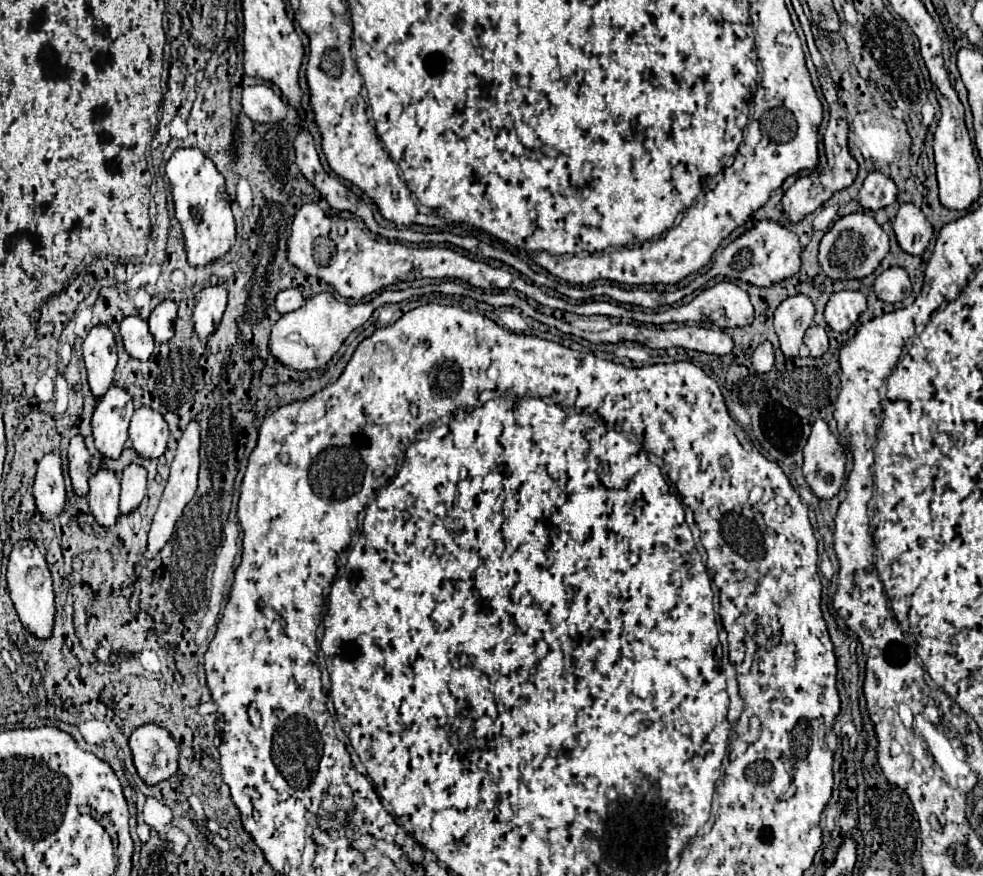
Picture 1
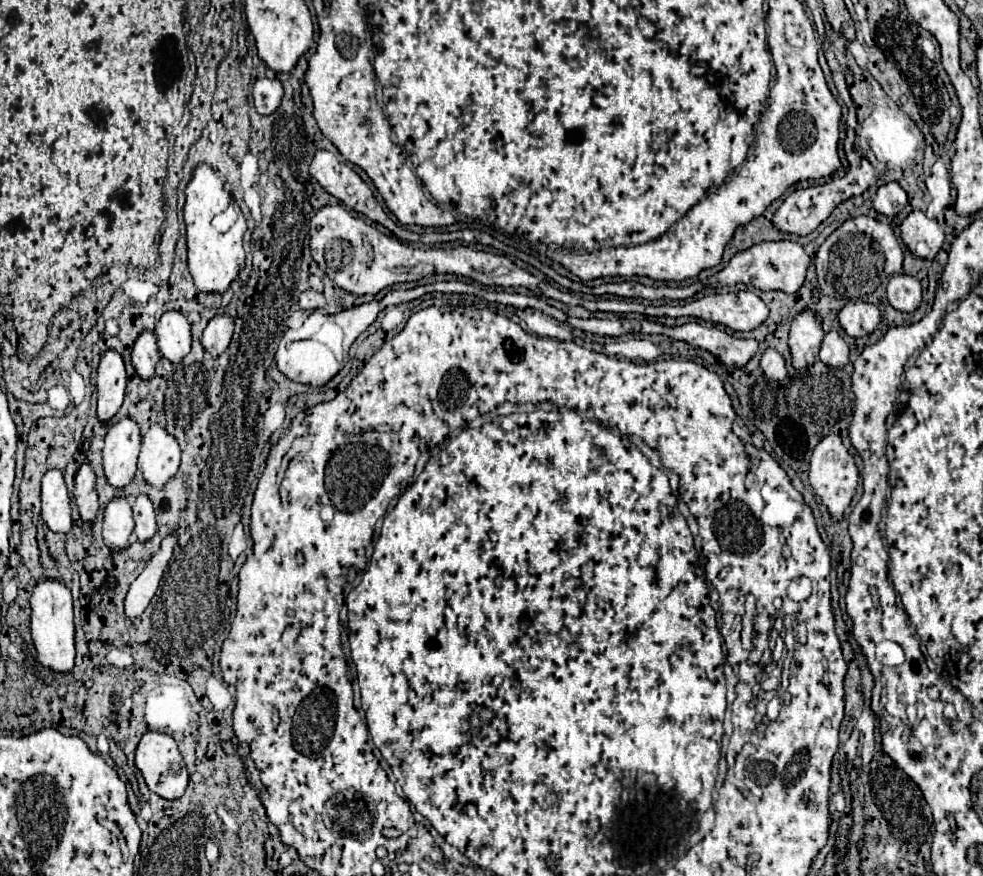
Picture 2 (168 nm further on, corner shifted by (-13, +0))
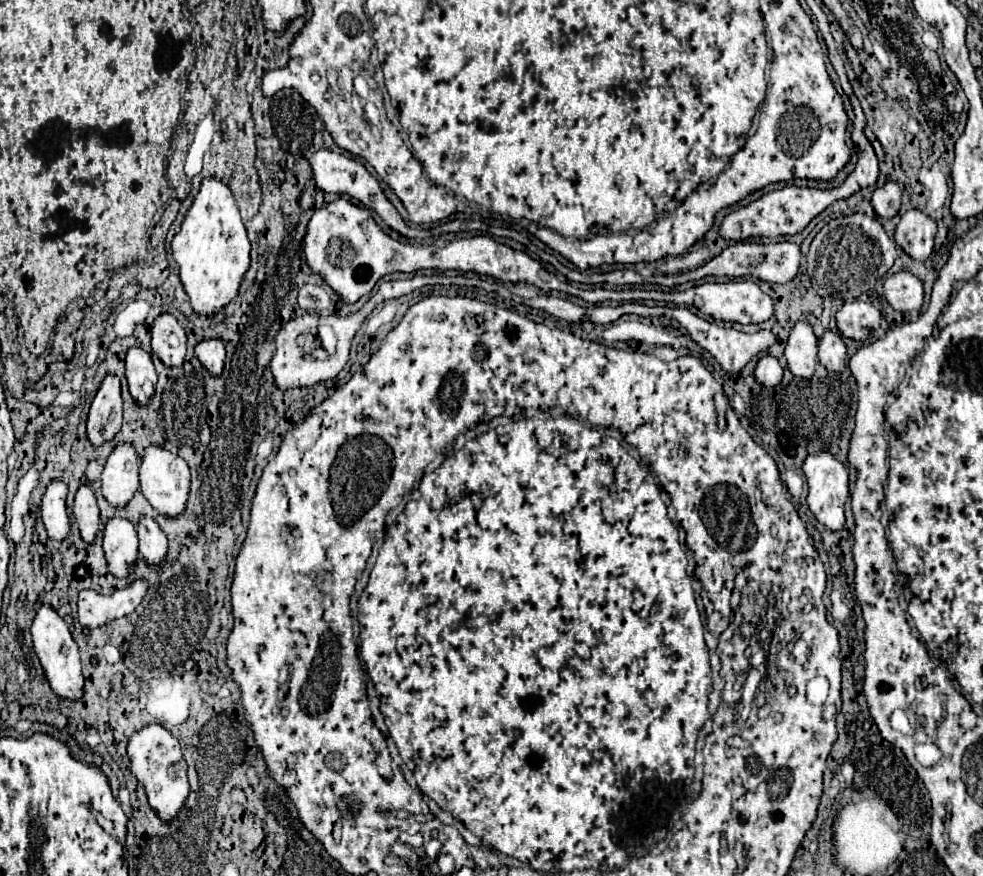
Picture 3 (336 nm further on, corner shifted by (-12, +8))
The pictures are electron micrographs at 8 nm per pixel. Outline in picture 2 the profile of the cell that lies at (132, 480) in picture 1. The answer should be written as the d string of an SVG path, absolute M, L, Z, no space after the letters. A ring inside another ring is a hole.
M139 494L133 498L131 504L133 518L135 518L135 536L139 542L147 542L157 534L157 522L155 522L155 512L153 504L145 494Z

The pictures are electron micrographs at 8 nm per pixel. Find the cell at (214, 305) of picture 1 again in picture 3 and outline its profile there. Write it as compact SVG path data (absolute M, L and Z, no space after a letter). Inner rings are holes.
M204 338L196 344L196 356L212 376L218 376L222 372L224 354L226 352L224 352L222 338Z

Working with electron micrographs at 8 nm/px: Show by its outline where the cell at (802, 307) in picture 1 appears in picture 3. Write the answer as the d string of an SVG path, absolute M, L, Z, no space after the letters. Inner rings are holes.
M796 322L796 326L790 330L784 350L790 372L798 378L810 378L816 366L816 352L818 340L812 332L812 326L808 322Z

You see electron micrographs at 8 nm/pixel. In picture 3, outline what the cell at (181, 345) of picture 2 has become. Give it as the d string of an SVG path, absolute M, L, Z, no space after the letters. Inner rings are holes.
M164 312L154 320L152 326L152 352L166 366L180 366L186 354L186 330L180 322Z

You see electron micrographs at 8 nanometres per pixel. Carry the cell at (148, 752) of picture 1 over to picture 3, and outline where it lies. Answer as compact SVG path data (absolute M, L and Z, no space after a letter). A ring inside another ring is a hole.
M160 724L144 726L142 730L130 736L128 758L130 758L132 774L146 788L150 806L158 812L162 820L172 820L172 816L176 816L176 812L184 806L184 800L190 792L188 778L186 778L186 762L182 758L178 740Z

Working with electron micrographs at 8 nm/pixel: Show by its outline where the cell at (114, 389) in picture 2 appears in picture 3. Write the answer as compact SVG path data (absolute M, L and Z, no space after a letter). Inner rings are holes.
M108 374L90 406L88 414L88 440L94 446L100 446L106 440L112 440L122 424L122 392L120 380L114 374Z

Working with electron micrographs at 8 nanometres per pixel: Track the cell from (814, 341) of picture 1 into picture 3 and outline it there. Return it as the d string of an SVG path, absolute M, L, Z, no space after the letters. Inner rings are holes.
M826 330L818 342L818 360L828 372L842 372L846 366L846 344L842 336Z

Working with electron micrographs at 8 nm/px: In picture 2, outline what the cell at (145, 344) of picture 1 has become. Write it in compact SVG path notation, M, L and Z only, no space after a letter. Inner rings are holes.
M143 332L131 352L131 362L135 366L135 372L141 380L151 380L155 376L155 364L159 362L157 352L157 338L153 332Z

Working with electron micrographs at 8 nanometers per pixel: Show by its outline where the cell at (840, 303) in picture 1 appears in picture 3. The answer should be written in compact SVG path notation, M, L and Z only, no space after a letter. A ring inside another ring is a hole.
M848 300L836 312L840 334L852 340L866 340L870 332L880 326L880 318L880 310L864 300Z

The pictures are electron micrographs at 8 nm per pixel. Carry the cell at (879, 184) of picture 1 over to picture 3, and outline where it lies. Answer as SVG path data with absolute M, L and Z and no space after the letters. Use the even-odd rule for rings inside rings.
M886 182L878 186L872 194L872 206L880 218L894 218L900 210L902 188L896 182Z

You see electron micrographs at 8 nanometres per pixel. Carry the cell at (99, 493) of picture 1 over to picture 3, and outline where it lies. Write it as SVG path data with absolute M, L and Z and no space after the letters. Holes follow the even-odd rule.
M110 518L104 528L104 554L114 576L124 578L132 572L138 558L136 526L128 518Z

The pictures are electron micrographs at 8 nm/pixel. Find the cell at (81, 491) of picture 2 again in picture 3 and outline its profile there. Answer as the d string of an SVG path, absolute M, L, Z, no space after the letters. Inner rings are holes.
M80 486L74 500L74 518L80 528L80 534L86 542L94 542L94 536L98 532L98 504L94 490L90 486Z

